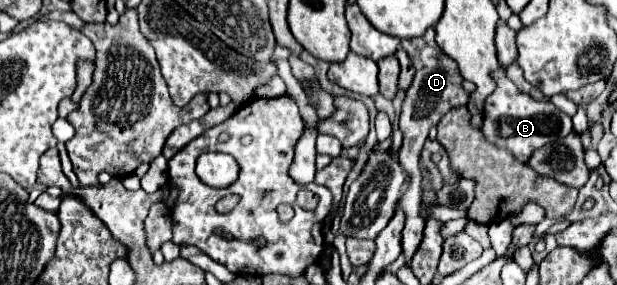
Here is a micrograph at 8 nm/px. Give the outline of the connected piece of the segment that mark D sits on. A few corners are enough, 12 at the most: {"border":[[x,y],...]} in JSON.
{"border":[[404,38],[416,76],[406,92],[400,164],[408,174],[406,266],[422,242],[420,150],[432,126],[468,104],[462,74],[436,40]]}

